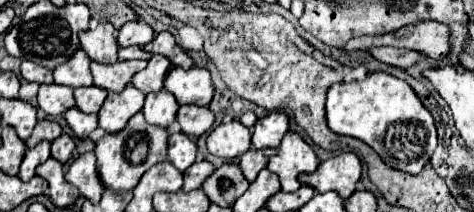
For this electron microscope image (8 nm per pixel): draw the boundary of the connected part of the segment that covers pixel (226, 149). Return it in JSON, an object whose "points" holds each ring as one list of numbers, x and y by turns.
{"points":[[236,120,222,122,208,134,206,142,210,154,220,156,224,160,234,160,250,148,250,130]]}

